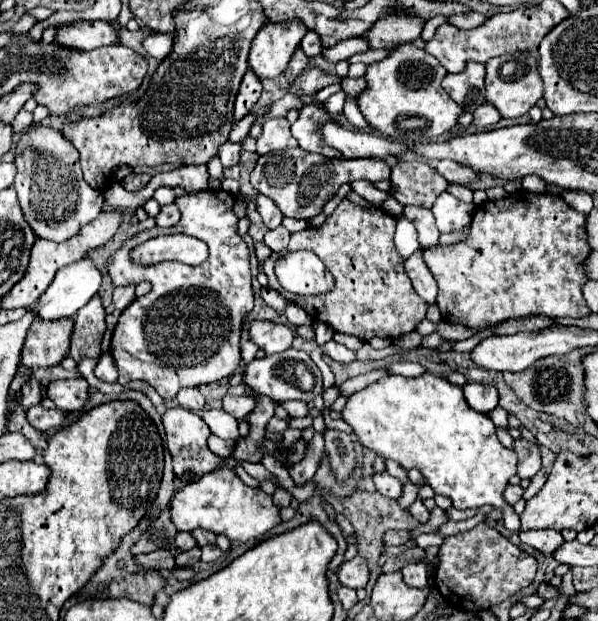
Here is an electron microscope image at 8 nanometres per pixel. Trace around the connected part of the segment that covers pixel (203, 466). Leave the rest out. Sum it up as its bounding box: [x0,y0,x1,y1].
[162,407,281,486]

